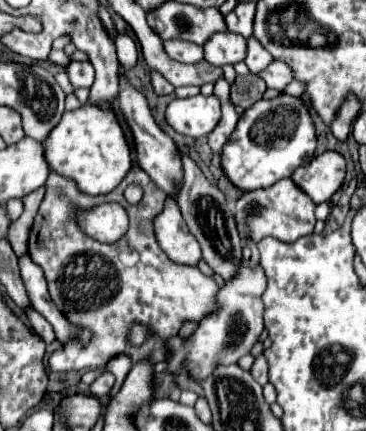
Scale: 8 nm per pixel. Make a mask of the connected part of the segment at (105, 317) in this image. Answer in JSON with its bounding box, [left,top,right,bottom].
[28,167,218,373]

